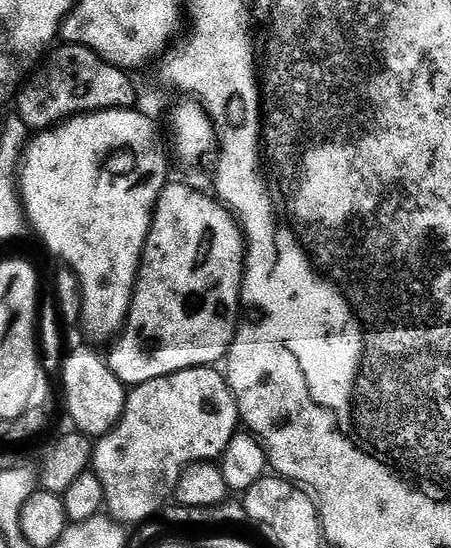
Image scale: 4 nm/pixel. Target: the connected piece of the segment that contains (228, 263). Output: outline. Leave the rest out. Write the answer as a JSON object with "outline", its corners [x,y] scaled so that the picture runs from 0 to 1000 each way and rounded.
{"outline":[[[375,332],[348,389],[339,394],[337,423],[328,429],[293,560],[264,606],[266,620],[251,630],[248,642],[235,648],[248,679],[286,708],[424,670],[486,664],[486,655],[490,661],[514,635],[537,588],[545,438],[525,394],[463,356],[450,356],[408,334]]]}

